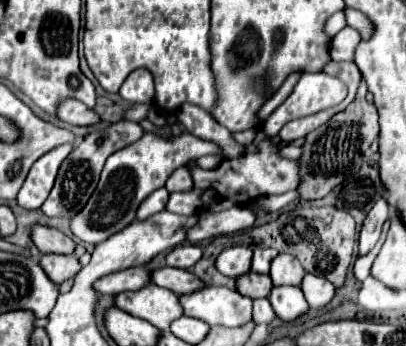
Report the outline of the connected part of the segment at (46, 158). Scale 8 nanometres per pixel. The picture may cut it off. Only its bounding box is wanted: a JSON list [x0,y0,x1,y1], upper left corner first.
[16,143,74,209]

